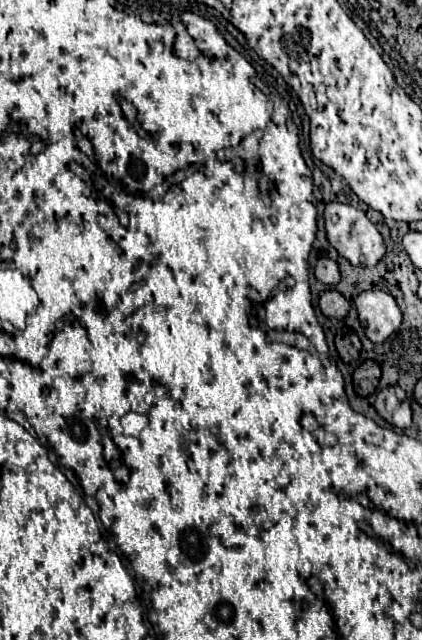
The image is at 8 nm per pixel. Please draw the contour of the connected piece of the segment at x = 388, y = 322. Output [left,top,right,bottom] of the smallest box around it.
[355,290,403,344]

